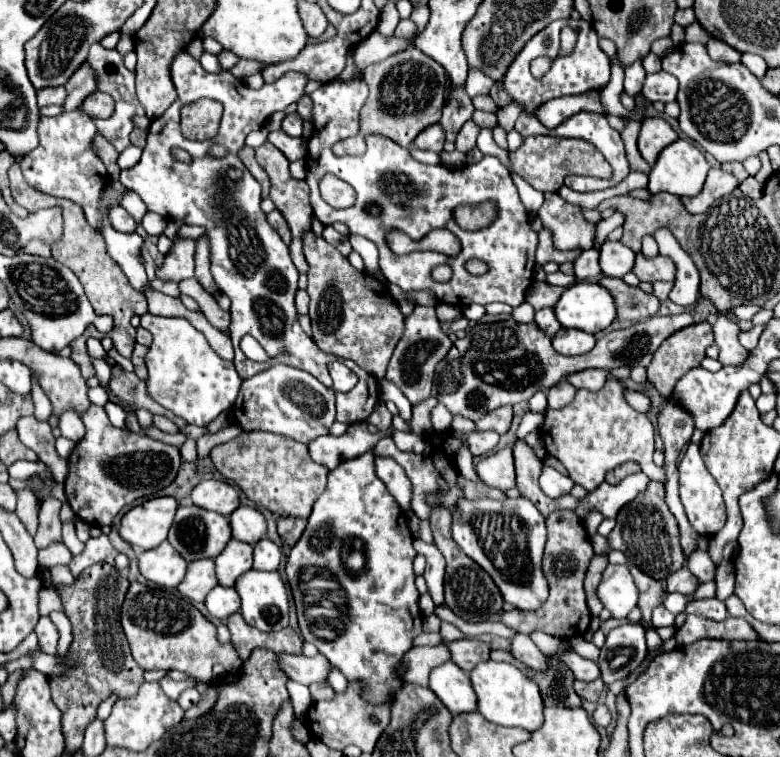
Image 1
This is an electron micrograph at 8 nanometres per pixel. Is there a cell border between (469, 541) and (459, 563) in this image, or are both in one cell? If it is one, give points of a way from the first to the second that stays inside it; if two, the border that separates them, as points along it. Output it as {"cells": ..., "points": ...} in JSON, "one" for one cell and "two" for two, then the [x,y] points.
{"cells":"two","points":[[454,515],[450,527],[451,537],[454,537],[459,549],[462,549],[463,553],[466,553],[493,578],[494,583]]}

